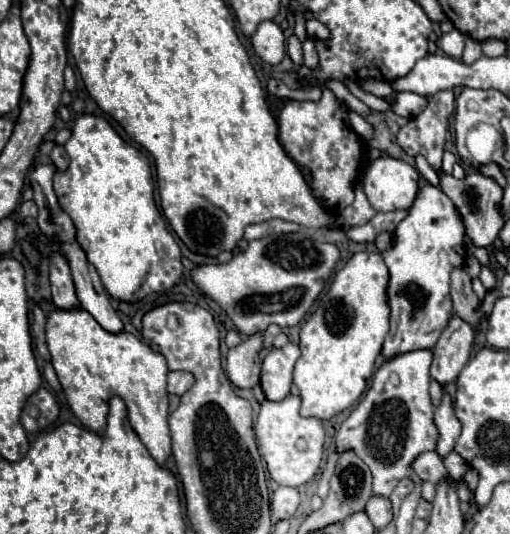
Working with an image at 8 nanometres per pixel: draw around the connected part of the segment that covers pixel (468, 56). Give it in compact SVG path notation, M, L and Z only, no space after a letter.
M466 37L466 49L464 49L464 55L462 55L462 63L470 65L470 63L474 63L480 57L482 57L480 43L478 41L472 41L470 37Z

